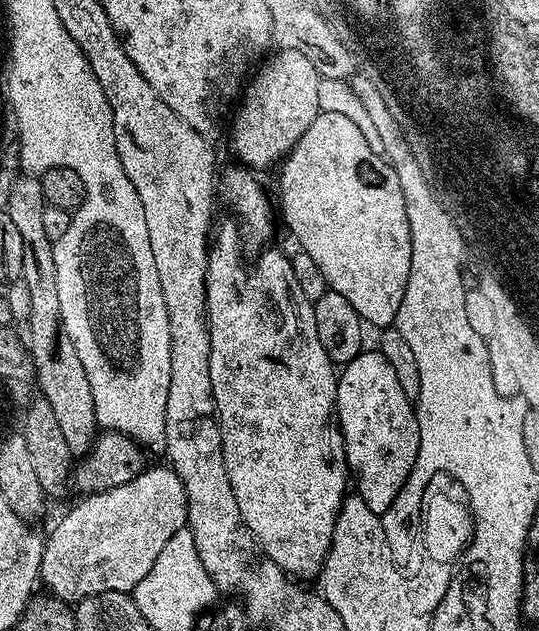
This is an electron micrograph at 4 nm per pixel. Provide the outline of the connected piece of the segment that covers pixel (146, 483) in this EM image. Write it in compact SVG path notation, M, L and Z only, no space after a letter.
M150 465L136 474L127 484L119 484L110 490L98 494L84 495L57 523L53 531L45 538L45 551L41 557L40 581L50 595L63 602L76 604L87 596L95 596L99 592L124 590L131 592L151 572L155 560L164 554L167 540L175 536L175 532L186 529L187 496L179 476L168 465Z

